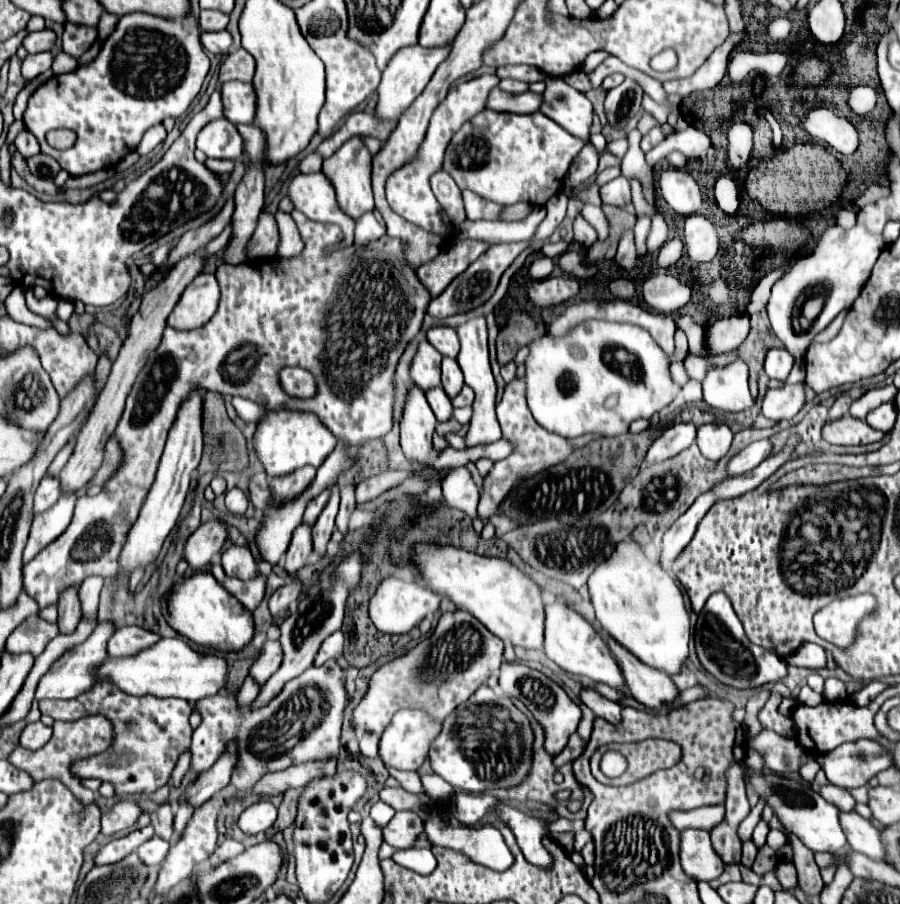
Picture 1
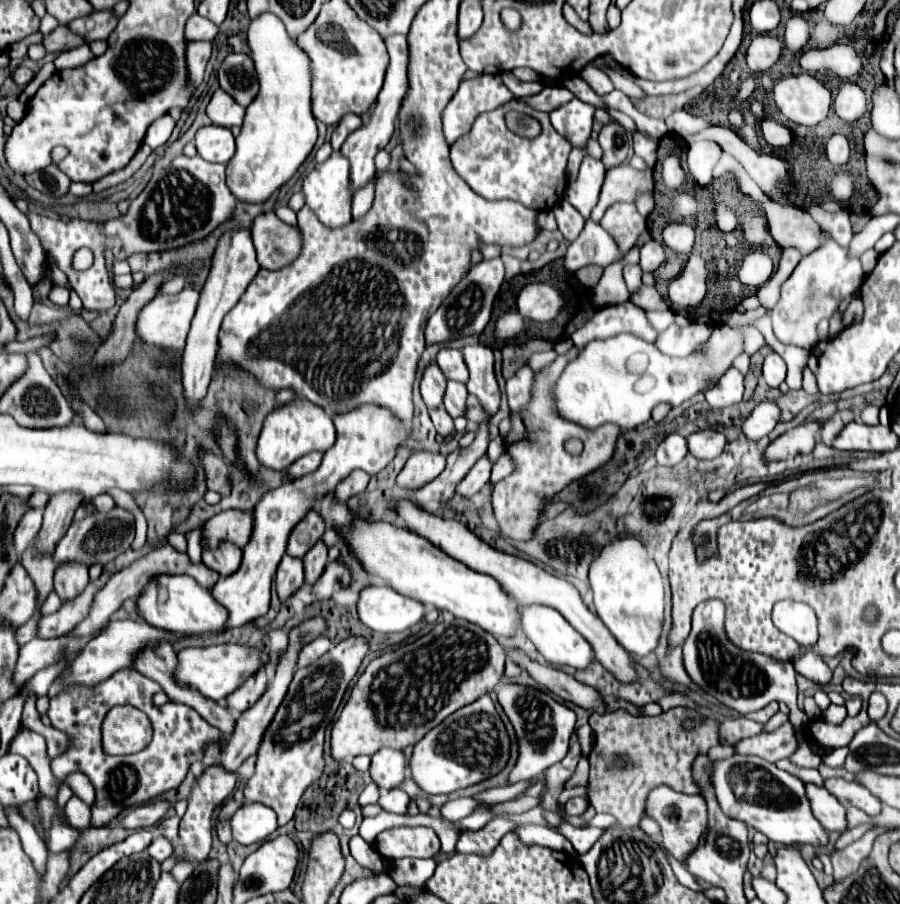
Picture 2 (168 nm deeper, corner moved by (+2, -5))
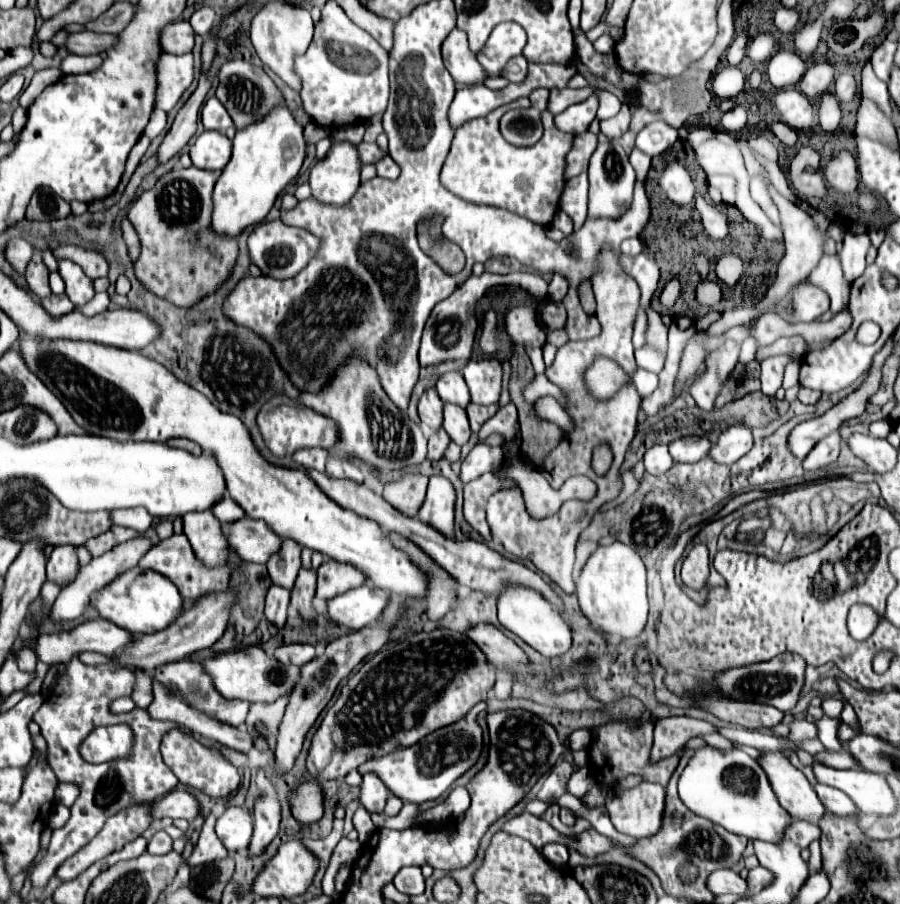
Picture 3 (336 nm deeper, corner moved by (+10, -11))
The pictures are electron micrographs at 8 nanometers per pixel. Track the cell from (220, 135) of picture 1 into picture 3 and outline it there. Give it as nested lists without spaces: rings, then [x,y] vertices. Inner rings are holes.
[[[203,132],[189,150],[193,166],[203,170],[223,170],[231,158],[231,140],[221,132]]]

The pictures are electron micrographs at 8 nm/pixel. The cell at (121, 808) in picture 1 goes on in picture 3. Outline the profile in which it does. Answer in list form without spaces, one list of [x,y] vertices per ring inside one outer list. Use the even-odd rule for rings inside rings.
[[[173,790],[161,800],[153,802],[153,820],[161,820],[165,816],[193,822],[199,816],[199,800],[185,790]]]

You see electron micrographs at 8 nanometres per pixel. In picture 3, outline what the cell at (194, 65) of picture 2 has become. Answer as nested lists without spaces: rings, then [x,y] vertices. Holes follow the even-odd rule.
[[[161,54],[157,60],[157,100],[155,108],[169,112],[193,82],[193,54]]]

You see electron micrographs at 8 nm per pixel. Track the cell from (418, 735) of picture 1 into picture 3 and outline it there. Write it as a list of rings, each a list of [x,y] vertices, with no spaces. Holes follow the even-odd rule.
[[[365,774],[363,784],[361,784],[361,804],[363,808],[373,814],[373,812],[383,812],[385,802],[387,802],[389,790],[387,786],[375,776],[375,774]]]

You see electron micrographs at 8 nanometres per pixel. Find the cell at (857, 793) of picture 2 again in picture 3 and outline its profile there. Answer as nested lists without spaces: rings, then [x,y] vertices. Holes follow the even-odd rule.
[[[815,784],[815,792],[817,792],[819,800],[823,802],[825,810],[829,810],[837,816],[851,816],[857,812],[857,806],[853,804],[853,800],[841,790],[835,790],[825,784]]]

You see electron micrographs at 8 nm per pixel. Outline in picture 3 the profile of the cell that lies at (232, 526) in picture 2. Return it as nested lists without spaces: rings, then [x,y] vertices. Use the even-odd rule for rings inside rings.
[[[247,516],[233,522],[225,534],[227,542],[233,544],[245,562],[257,564],[267,564],[269,556],[277,554],[283,542],[283,538],[277,536],[263,520],[253,520]]]

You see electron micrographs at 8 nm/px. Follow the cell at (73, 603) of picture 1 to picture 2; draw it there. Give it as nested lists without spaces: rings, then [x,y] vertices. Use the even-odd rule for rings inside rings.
[[[67,562],[61,568],[57,566],[57,570],[55,570],[55,592],[59,594],[61,602],[73,600],[77,594],[81,594],[81,590],[85,590],[87,584],[89,584],[89,578],[87,578],[85,566],[81,566],[77,562]]]

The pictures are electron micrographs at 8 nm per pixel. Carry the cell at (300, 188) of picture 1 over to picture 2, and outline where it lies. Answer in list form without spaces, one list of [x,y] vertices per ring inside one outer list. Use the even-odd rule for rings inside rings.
[[[333,152],[331,158],[319,166],[303,180],[303,194],[305,194],[305,206],[309,206],[317,218],[329,228],[345,226],[351,218],[351,196],[349,196],[349,162],[341,156],[341,152]]]

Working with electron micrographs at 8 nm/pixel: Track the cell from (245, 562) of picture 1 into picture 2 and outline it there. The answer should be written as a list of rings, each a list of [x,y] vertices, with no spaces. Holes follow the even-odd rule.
[[[229,542],[221,544],[217,550],[203,552],[203,564],[207,564],[207,568],[219,572],[221,576],[235,574],[241,566],[241,558],[243,558],[243,550]]]

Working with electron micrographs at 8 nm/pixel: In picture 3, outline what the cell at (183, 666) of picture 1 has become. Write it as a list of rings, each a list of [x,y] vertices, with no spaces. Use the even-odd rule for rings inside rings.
[[[247,646],[237,652],[219,654],[207,660],[201,660],[205,670],[213,676],[215,688],[225,698],[239,698],[247,702],[275,702],[281,696],[289,696],[293,684],[297,684],[297,676],[301,676],[301,668],[293,664],[281,664],[275,658],[269,658],[259,646]]]

